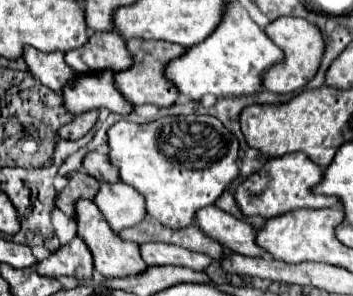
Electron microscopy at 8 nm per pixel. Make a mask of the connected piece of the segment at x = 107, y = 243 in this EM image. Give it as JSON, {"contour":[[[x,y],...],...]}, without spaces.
{"contour":[[[87,198],[75,200],[75,220],[77,220],[77,236],[89,246],[89,250],[91,250],[91,254],[93,254],[95,270],[97,270],[99,274],[103,274],[105,278],[123,278],[123,276],[139,274],[139,272],[143,272],[143,270],[147,268],[147,264],[141,260],[139,244],[121,240],[121,238],[107,226],[107,220],[103,218],[103,214],[99,214],[99,208],[97,208],[91,200],[87,200]]]}

